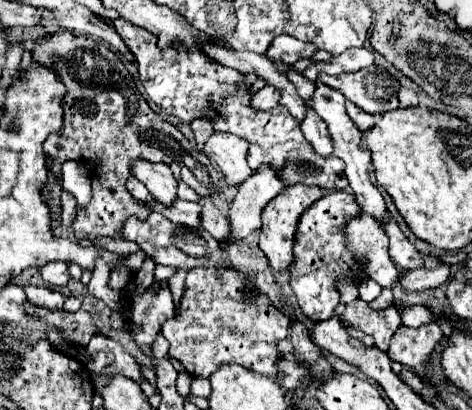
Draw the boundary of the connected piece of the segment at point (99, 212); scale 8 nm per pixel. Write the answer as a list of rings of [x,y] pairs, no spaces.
[[[58,31],[46,43],[38,45],[32,51],[32,57],[46,67],[56,67],[68,87],[68,95],[64,97],[64,131],[56,137],[54,145],[44,145],[44,151],[54,163],[74,159],[94,165],[92,203],[88,203],[88,207],[78,207],[78,217],[72,225],[78,241],[96,237],[122,239],[126,219],[138,217],[144,221],[152,213],[144,201],[134,199],[126,189],[126,179],[132,177],[132,165],[140,159],[166,165],[176,161],[178,165],[184,165],[186,157],[192,157],[192,169],[182,169],[184,181],[202,197],[210,197],[218,189],[220,177],[212,161],[192,147],[172,123],[148,107],[122,59],[108,45],[84,33]]]

